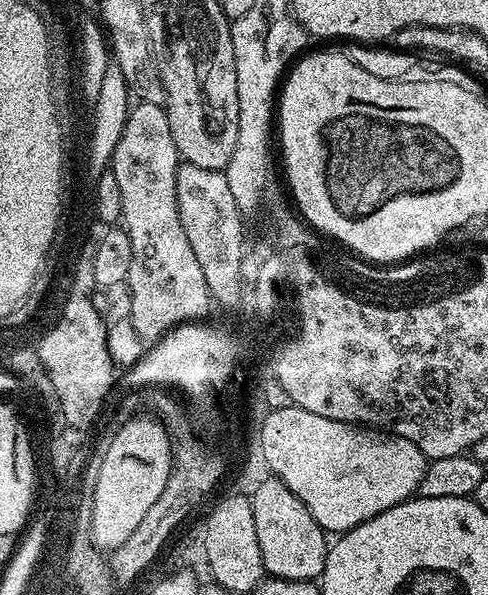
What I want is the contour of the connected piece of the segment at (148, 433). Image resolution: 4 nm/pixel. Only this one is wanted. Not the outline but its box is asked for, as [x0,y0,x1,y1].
[91,417,173,553]

